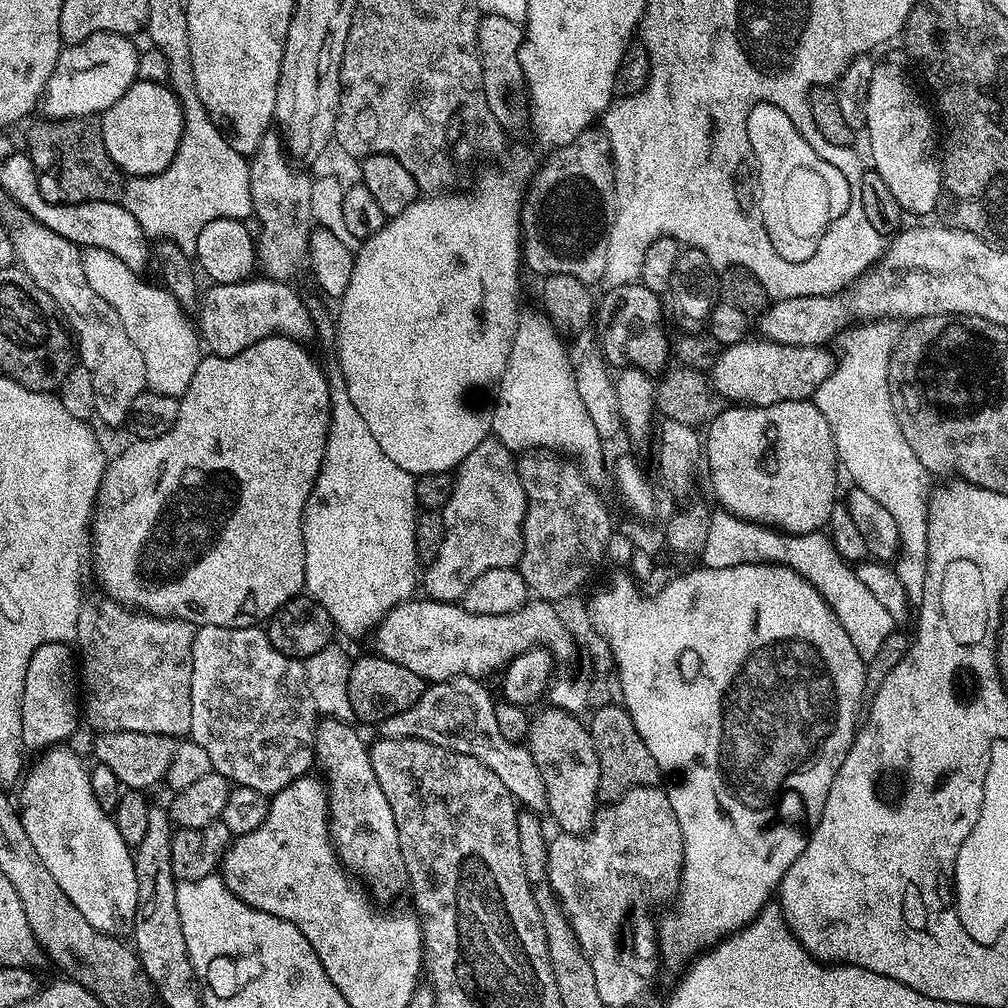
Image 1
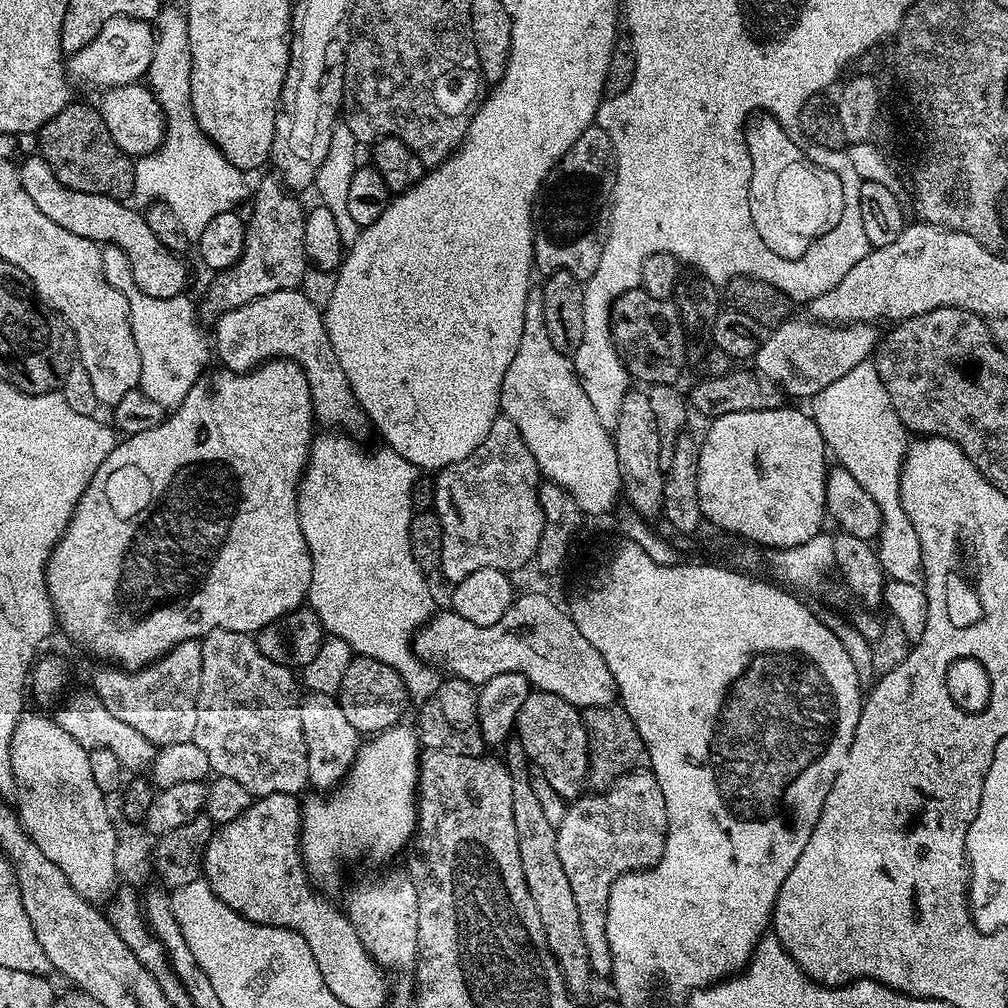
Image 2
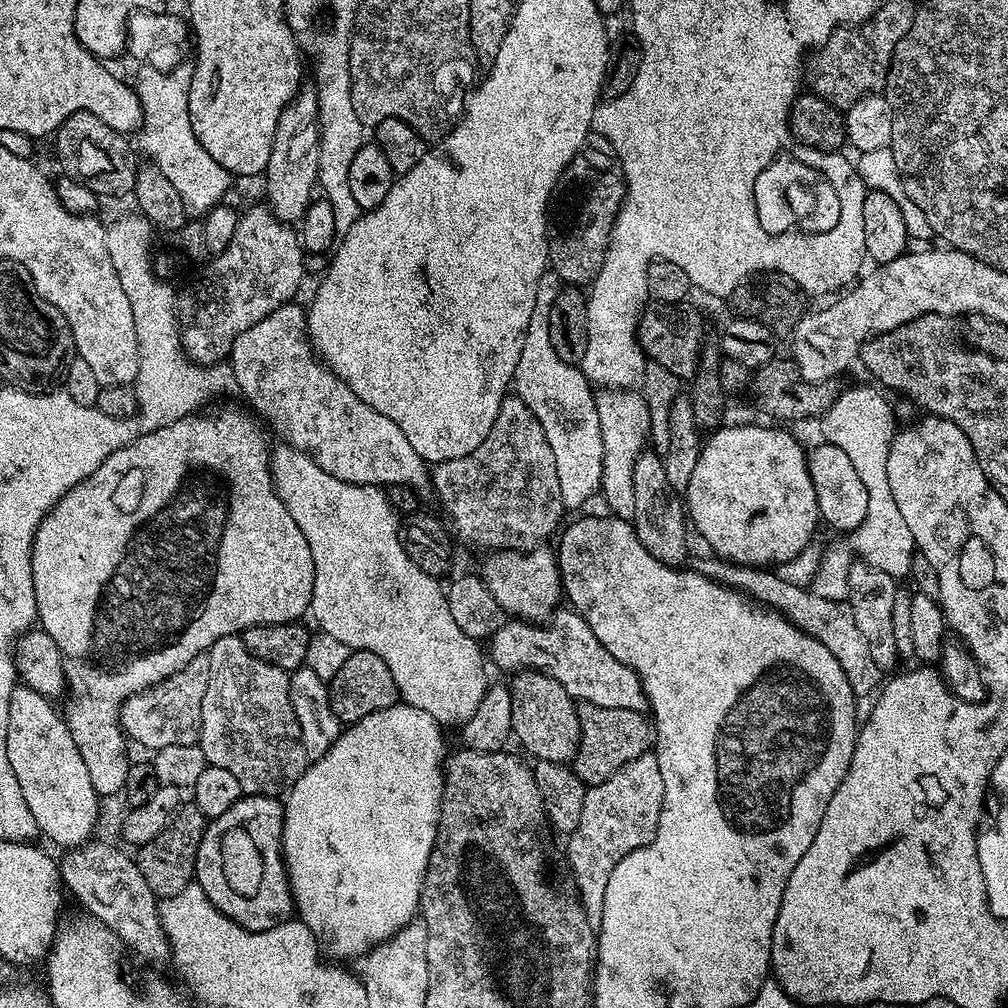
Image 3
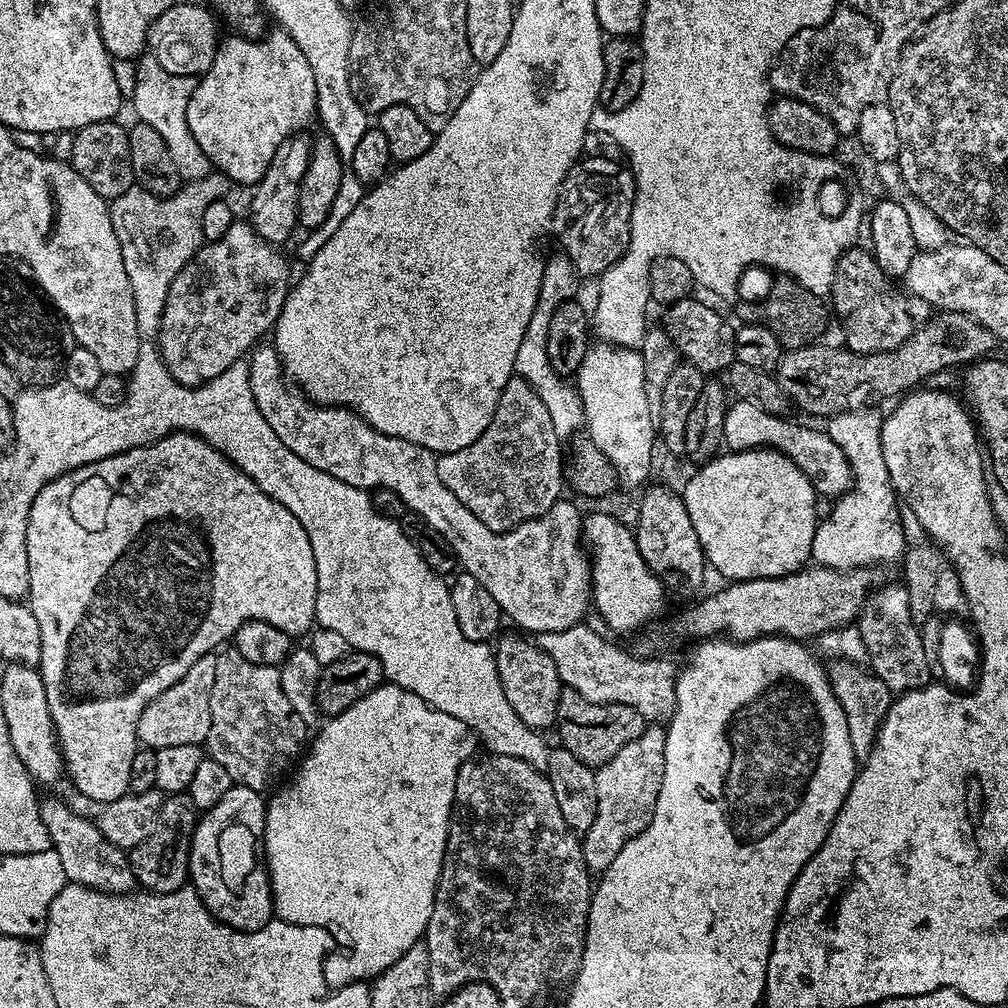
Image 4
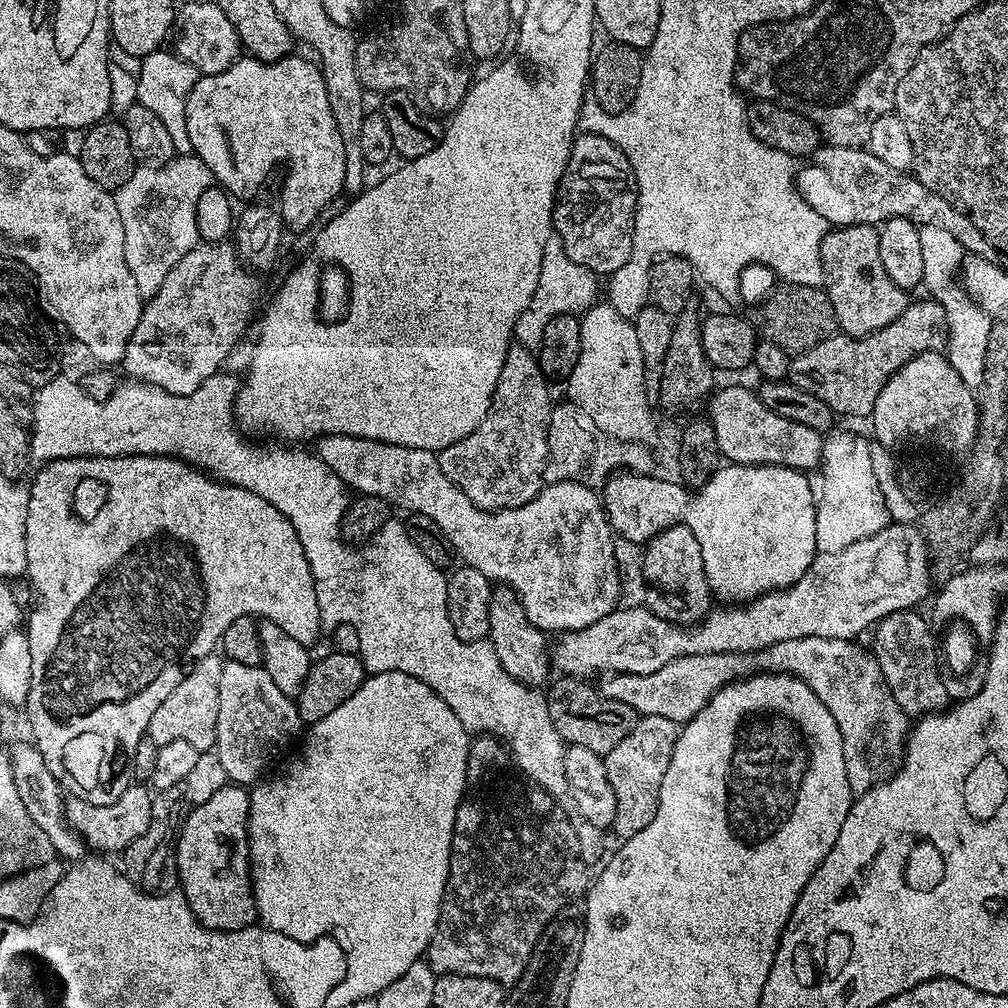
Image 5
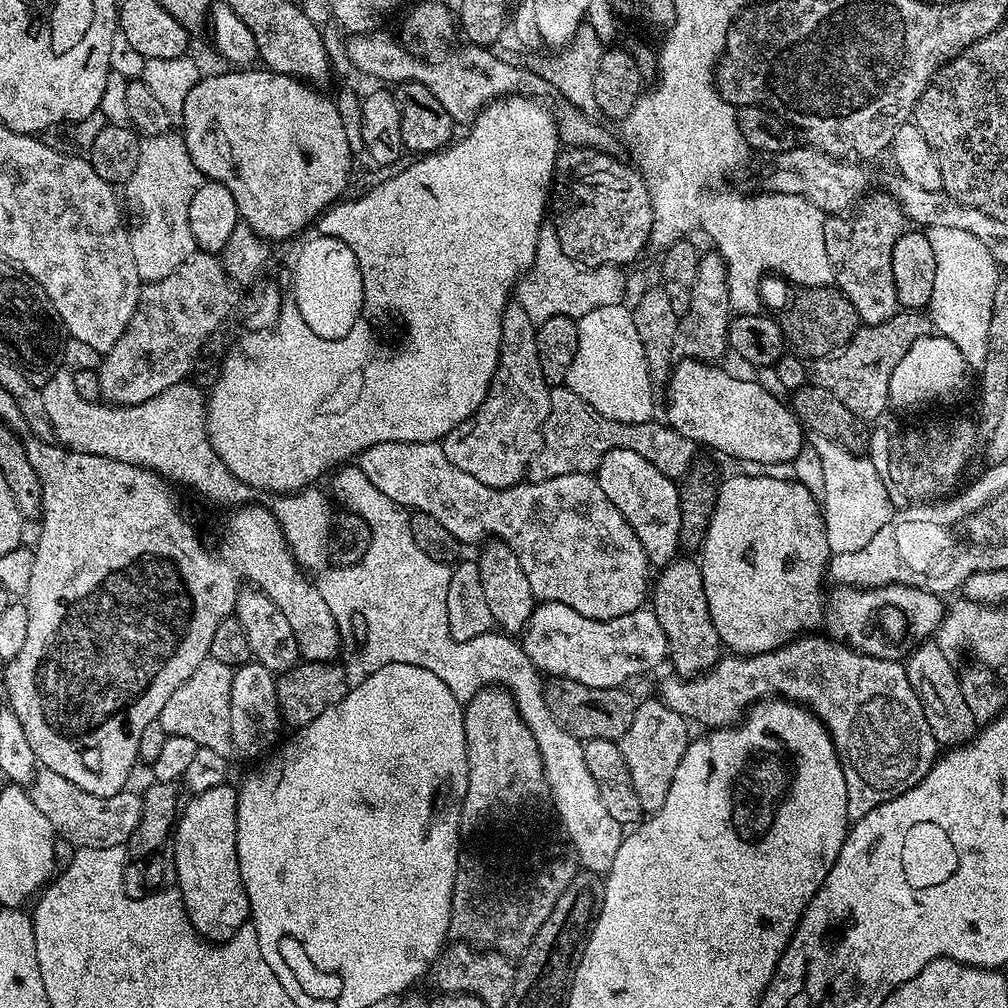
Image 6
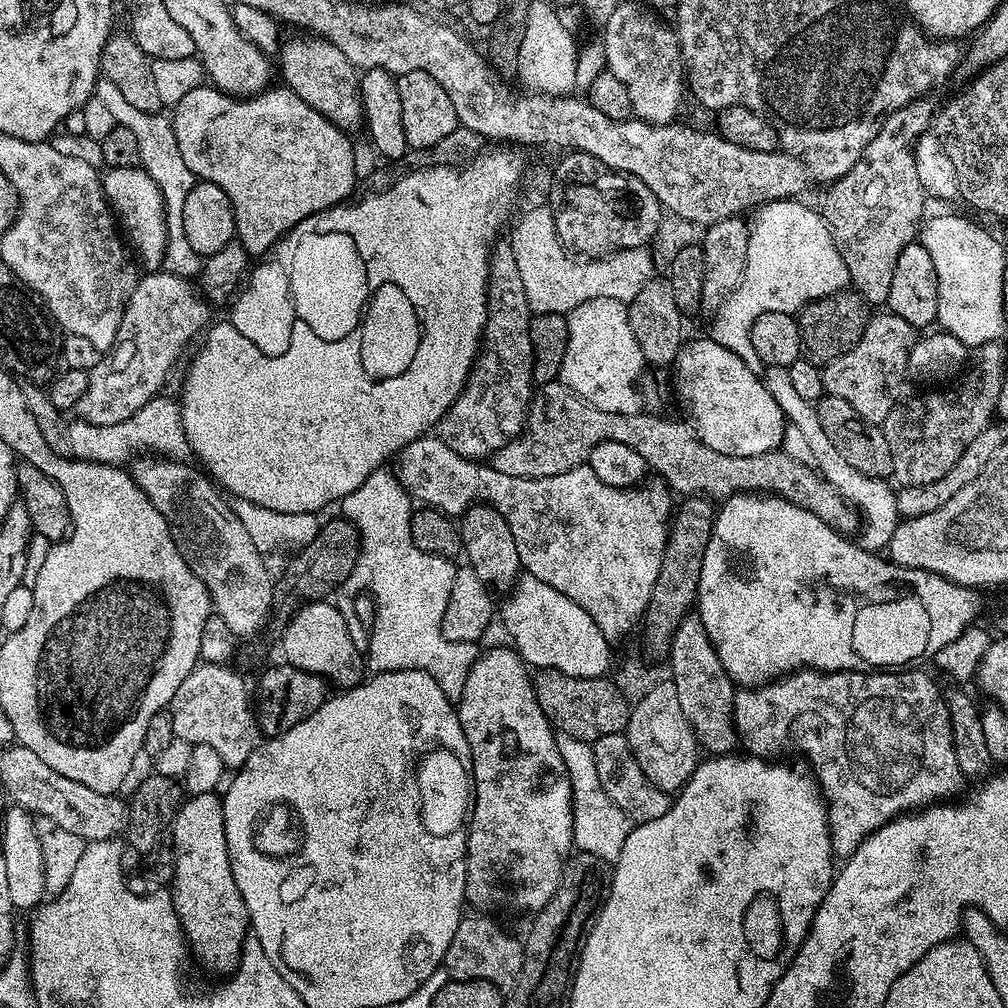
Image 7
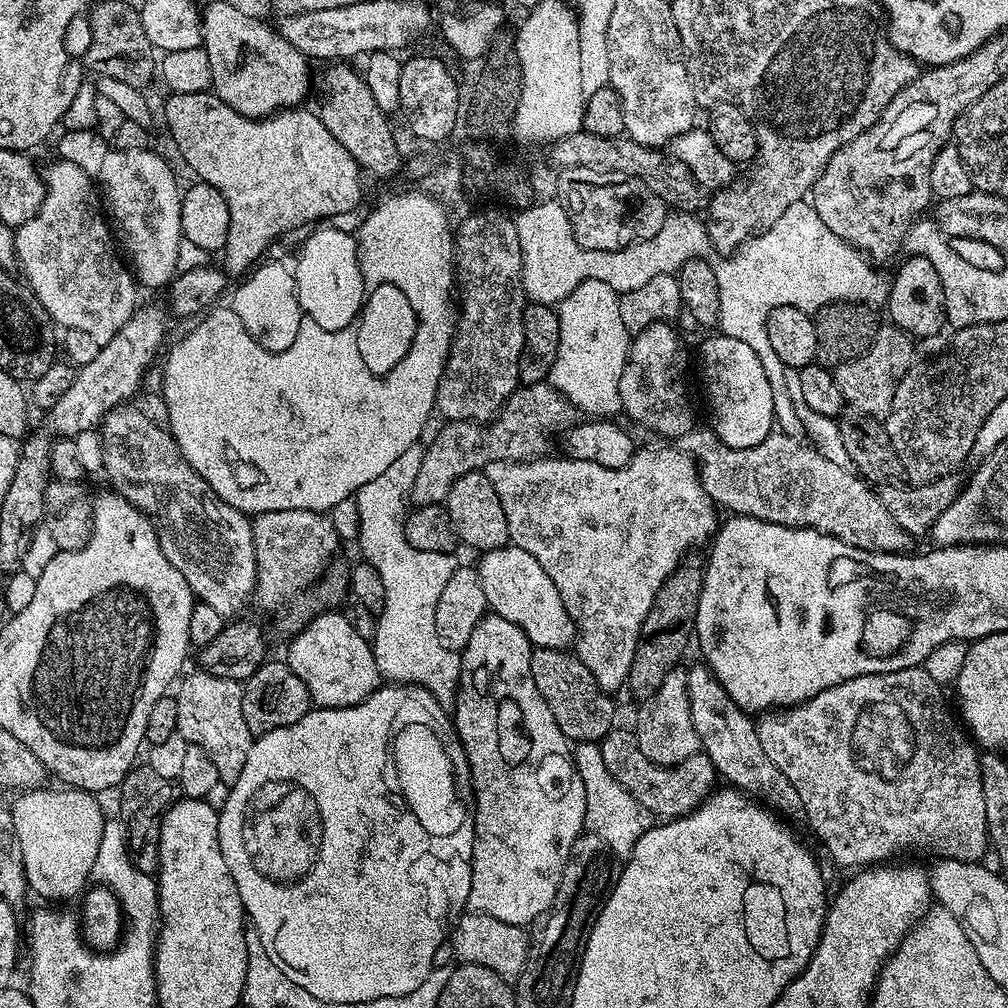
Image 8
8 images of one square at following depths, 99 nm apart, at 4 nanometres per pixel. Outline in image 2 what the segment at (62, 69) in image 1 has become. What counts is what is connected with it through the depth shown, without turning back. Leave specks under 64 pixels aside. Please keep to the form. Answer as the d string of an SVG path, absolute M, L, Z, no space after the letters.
M129 16L110 18L110 22L106 22L98 34L94 34L89 44L71 53L70 64L72 60L76 76L82 83L93 84L99 90L117 88L143 81L147 77L155 45L156 32L149 21L135 20Z

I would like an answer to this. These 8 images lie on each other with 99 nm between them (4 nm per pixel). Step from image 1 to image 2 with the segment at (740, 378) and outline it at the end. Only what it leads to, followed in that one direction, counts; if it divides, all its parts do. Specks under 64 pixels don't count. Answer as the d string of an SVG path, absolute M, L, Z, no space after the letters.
M789 318L771 329L761 339L754 357L755 371L772 380L789 397L818 395L830 382L838 382L842 374L850 374L854 366L865 363L878 344L878 332L872 324L822 324L811 318Z

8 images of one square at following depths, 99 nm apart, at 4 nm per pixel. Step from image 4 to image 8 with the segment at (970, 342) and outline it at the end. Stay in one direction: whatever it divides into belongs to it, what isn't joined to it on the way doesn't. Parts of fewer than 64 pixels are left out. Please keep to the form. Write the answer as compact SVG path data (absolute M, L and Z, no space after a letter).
M888 322L877 330L874 342L870 342L866 354L835 368L838 390L842 390L844 403L853 413L872 416L881 422L886 420L893 405L894 392L908 368L914 363L912 344L913 337Z

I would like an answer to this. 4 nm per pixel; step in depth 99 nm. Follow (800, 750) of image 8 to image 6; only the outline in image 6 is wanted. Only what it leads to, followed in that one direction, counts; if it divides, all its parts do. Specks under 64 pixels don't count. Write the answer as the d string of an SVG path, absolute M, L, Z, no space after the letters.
M804 634L780 648L753 656L721 655L719 662L709 672L691 678L681 678L676 674L666 677L660 684L658 696L666 706L670 706L670 710L682 714L689 722L697 720L705 724L703 727L708 730L741 723L752 705L765 700L779 698L805 705L832 735L842 774L846 778L848 814L853 821L857 821L870 814L870 810L918 786L918 782L922 782L922 778L926 778L928 771L936 764L938 745L926 722L922 702L908 677L908 669L900 660L867 656L864 652L841 646L821 636Z

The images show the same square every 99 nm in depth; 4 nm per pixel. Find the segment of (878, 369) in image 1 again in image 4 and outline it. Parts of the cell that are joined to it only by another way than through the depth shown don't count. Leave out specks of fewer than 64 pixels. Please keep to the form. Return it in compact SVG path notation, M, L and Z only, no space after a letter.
M872 408L842 412L839 417L842 420L842 436L850 436L850 453L847 454L847 461L851 464L852 486L858 489L862 498L852 498L852 534L830 534L832 538L820 538L820 534L815 534L814 542L811 544L811 559L819 567L834 568L847 572L853 568L875 564L874 562L878 560L899 561L903 557L905 544L900 516L900 502L889 480L886 462L883 461L881 444L883 417L881 413L876 413L876 410Z

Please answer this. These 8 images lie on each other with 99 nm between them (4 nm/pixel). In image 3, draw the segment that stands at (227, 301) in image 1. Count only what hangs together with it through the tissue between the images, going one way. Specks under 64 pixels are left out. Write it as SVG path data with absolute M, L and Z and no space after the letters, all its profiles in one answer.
M296 302L283 304L262 318L262 322L254 322L250 330L242 330L242 334L238 334L232 344L232 378L235 387L240 387L241 394L252 403L251 411L259 414L262 420L264 415L263 423L269 429L272 427L283 443L304 452L311 460L318 462L326 474L334 474L334 478L342 482L377 486L404 484L413 488L417 494L429 491L429 465L420 457L418 450L410 446L406 434L402 434L402 430L398 430L390 418L386 418L386 414L378 414L378 410L362 402L362 398L358 398L358 394L354 394L354 390L342 382L342 378L338 378L326 367L308 338L305 309L298 305Z

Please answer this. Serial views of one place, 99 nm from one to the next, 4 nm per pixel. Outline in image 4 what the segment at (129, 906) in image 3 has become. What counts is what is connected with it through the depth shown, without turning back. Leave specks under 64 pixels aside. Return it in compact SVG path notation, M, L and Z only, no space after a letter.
M46 798L40 800L40 817L52 839L51 849L59 855L68 882L113 894L128 894L137 887L125 849L111 844L101 834L99 823L92 821L91 824L86 817L79 816L70 805L55 804Z

